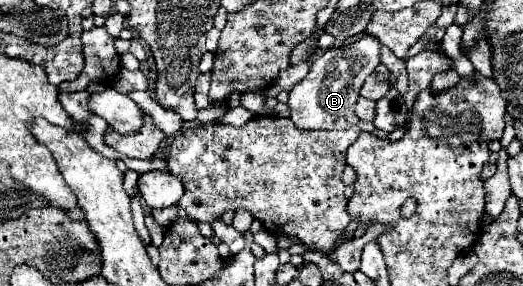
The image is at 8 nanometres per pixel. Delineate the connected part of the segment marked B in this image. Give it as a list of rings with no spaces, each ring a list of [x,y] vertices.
[[[365,34],[355,44],[329,48],[321,56],[317,56],[313,60],[311,72],[299,84],[295,84],[289,94],[287,104],[295,126],[303,130],[347,130],[359,124],[359,118],[355,116],[355,104],[363,80],[369,74],[373,74],[375,68],[381,64],[379,52],[381,52],[381,42]]]

